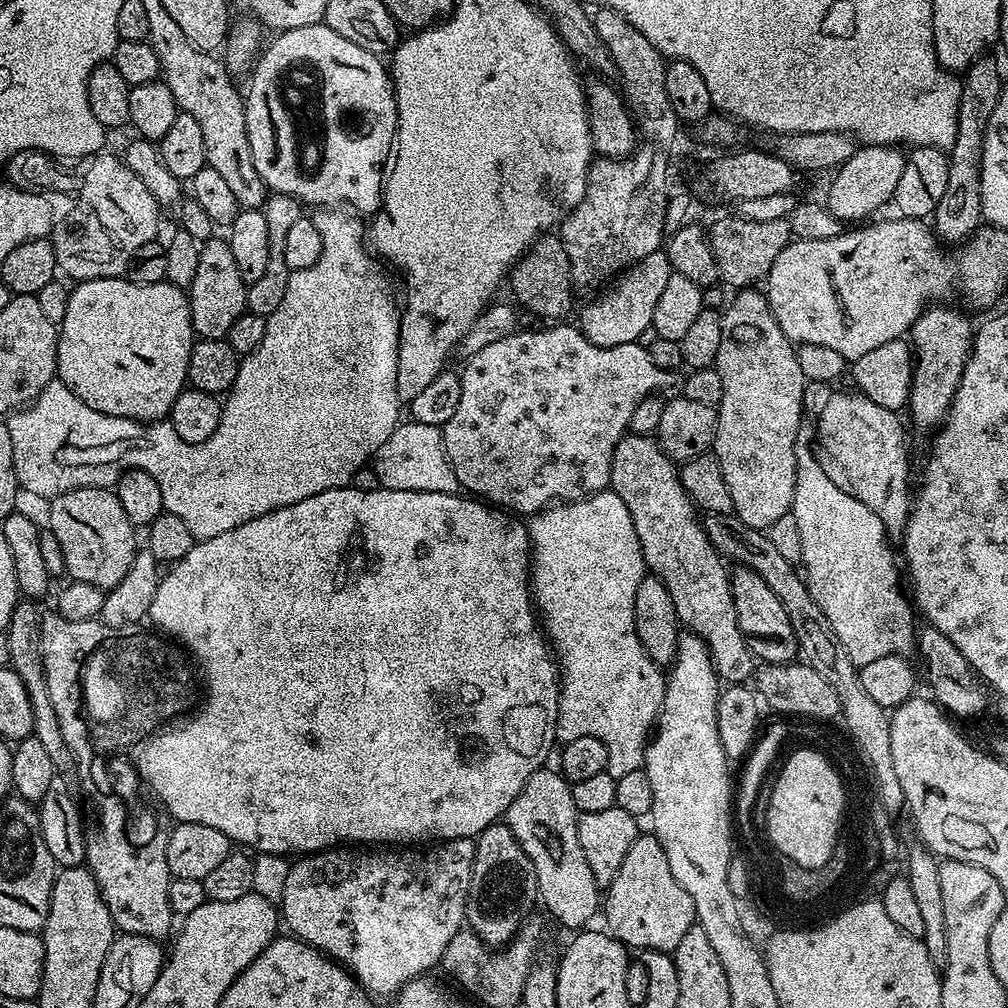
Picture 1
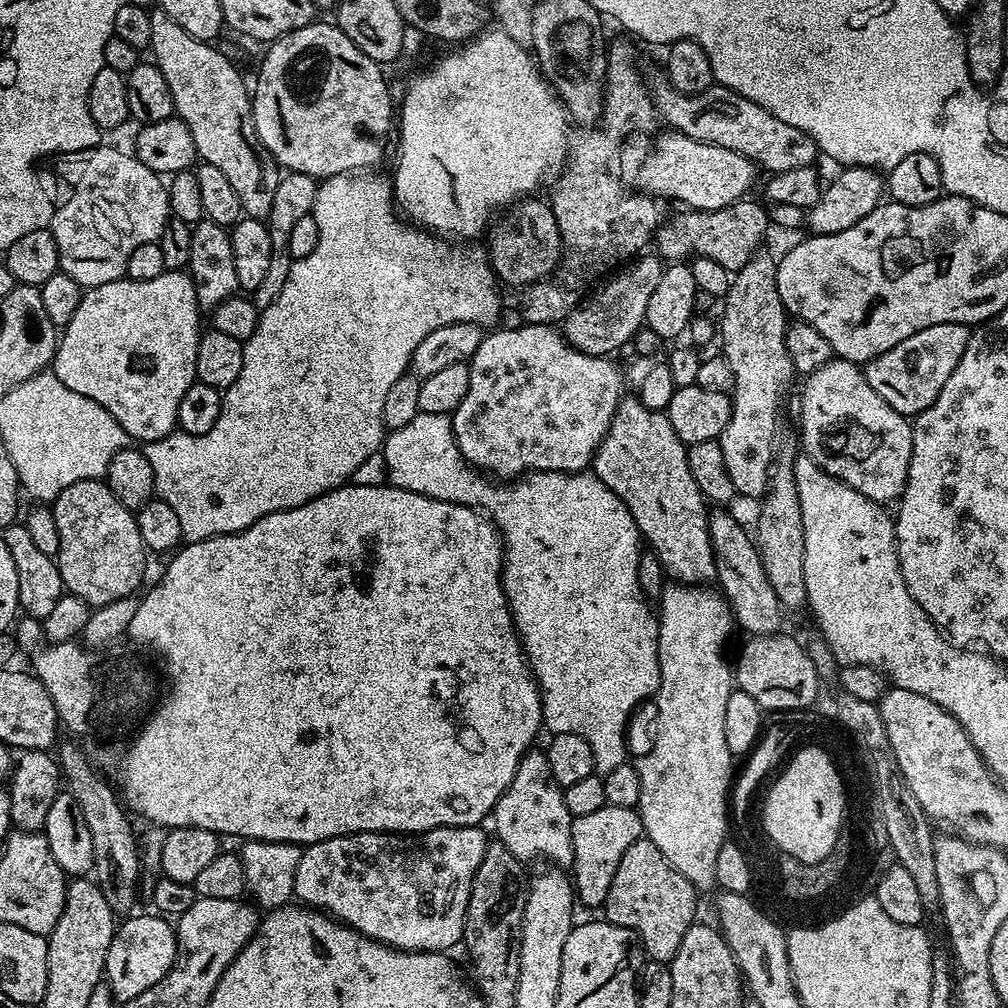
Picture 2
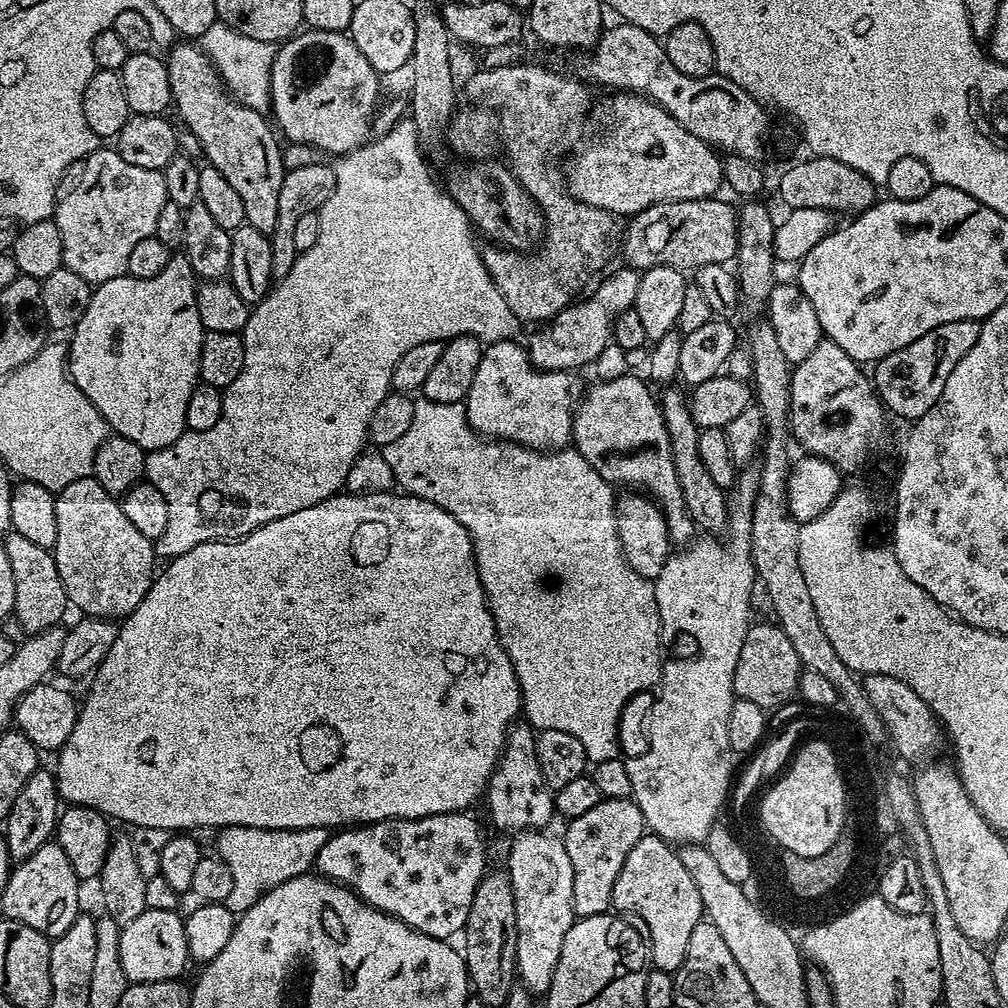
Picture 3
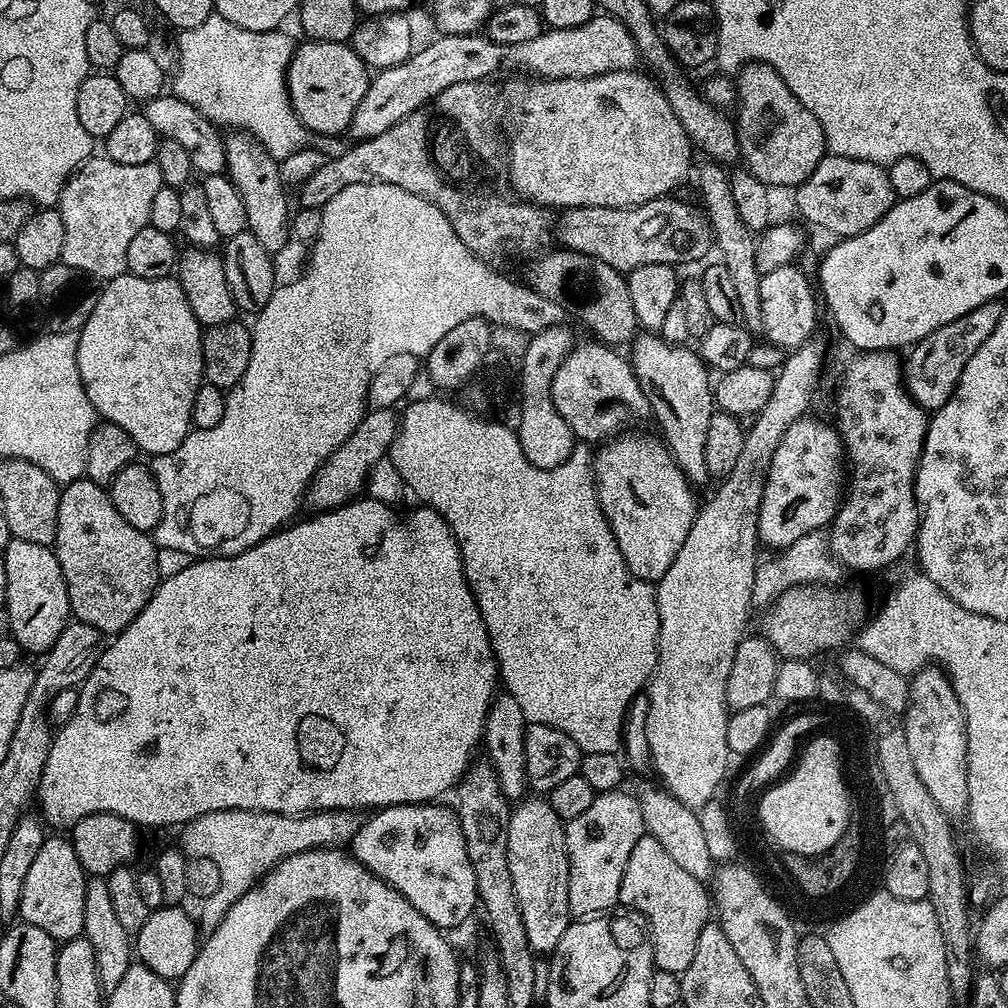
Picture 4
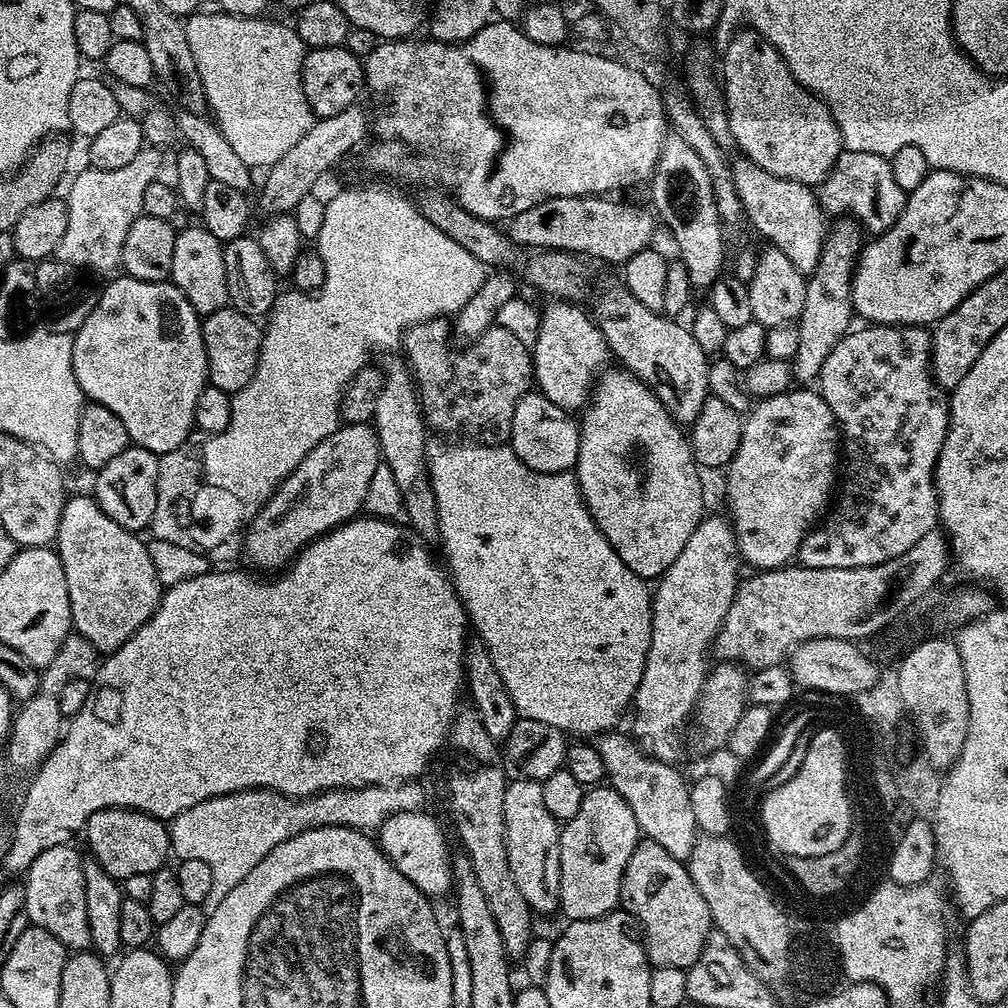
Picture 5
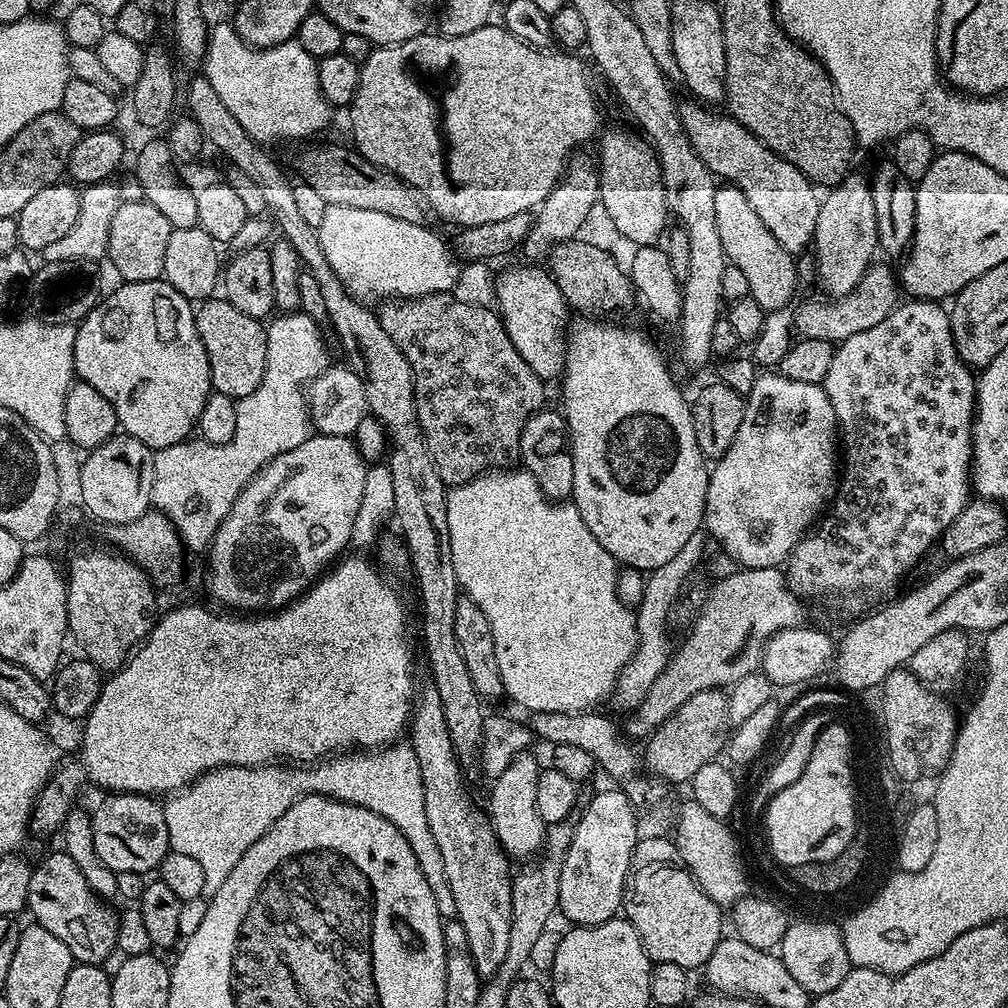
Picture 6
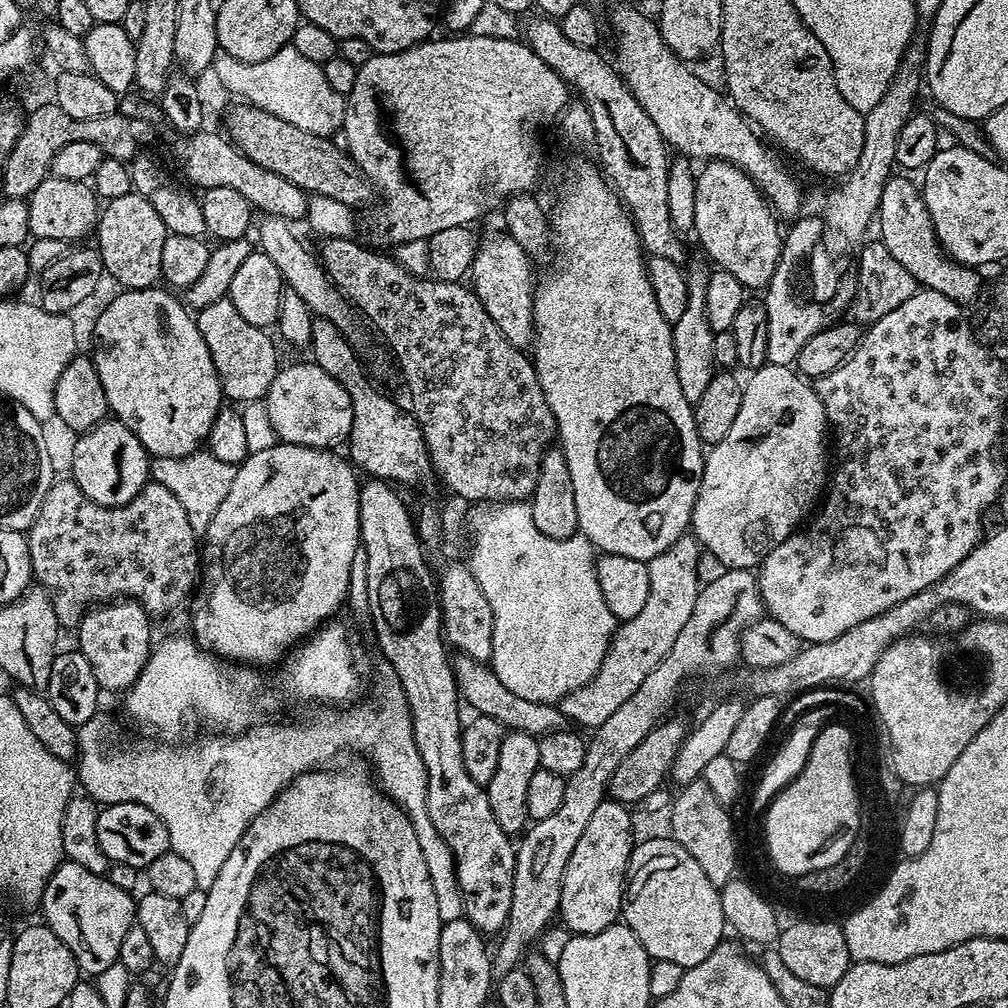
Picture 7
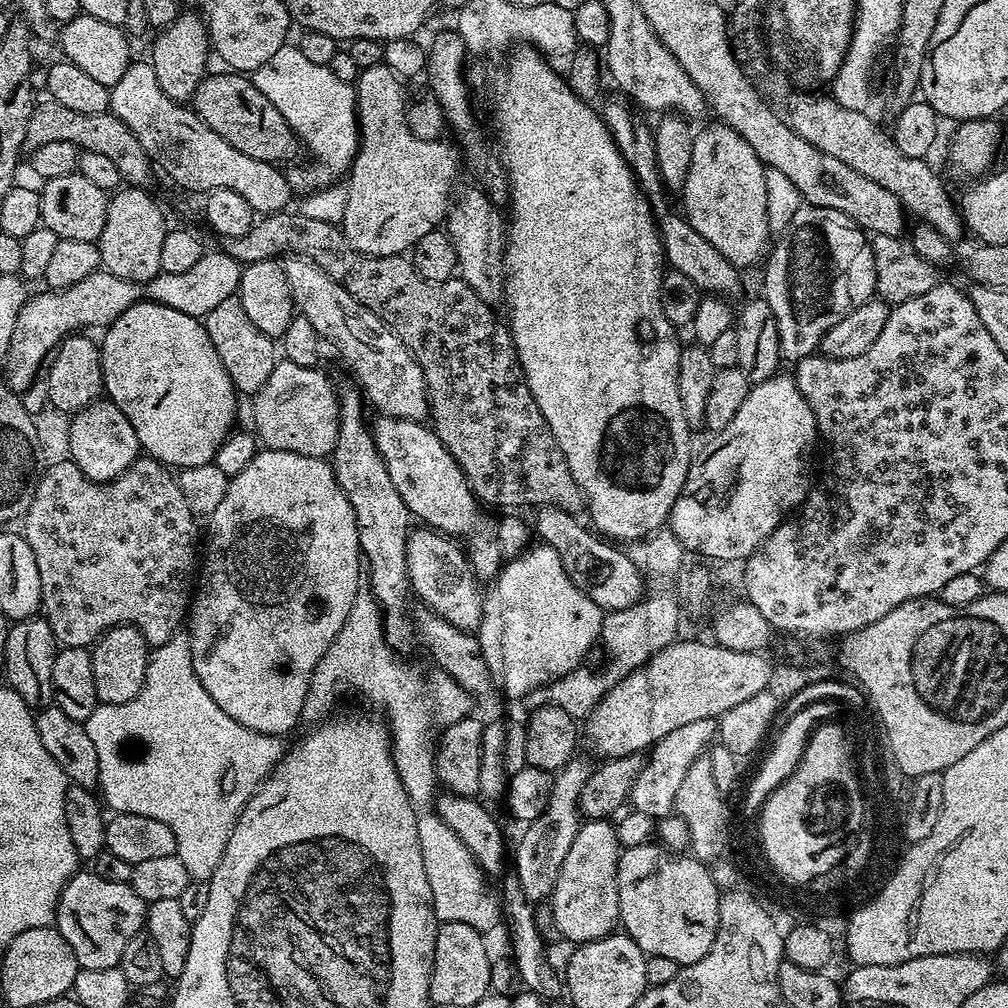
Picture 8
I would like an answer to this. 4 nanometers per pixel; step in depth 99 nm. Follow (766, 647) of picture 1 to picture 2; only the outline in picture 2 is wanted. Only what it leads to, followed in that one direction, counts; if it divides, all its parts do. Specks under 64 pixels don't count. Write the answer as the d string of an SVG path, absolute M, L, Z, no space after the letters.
M716 510L708 517L708 533L712 543L712 553L716 563L716 579L719 591L732 610L732 619L740 624L752 636L770 636L781 631L780 615L782 609L770 578L762 566L762 558L753 537L728 513L728 510Z

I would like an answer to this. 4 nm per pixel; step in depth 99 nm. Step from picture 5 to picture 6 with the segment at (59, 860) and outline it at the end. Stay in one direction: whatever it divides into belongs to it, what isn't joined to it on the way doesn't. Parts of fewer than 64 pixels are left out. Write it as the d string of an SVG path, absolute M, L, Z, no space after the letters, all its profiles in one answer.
M63 850L50 853L40 865L37 863L33 867L27 911L32 911L31 919L35 923L66 942L73 961L103 965L104 959L116 952L118 916L107 906L101 896L90 888L90 883L86 882L74 860Z

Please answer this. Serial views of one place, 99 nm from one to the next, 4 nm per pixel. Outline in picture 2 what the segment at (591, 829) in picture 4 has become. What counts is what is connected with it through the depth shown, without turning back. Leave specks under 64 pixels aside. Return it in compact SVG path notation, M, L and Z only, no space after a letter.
M604 804L591 814L582 814L572 822L572 862L570 879L574 885L574 896L588 908L603 909L606 894L610 894L610 882L614 882L614 873L622 854L634 846L636 840L644 836L644 823L640 821L639 811L635 808L610 806Z

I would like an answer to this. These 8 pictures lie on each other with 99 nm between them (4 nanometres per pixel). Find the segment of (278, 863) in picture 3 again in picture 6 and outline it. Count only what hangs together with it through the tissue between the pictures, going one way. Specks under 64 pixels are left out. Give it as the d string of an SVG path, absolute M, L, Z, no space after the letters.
M397 742L379 750L352 750L347 754L336 754L327 762L317 762L311 766L281 766L279 763L263 765L259 768L215 768L187 788L180 789L163 805L168 827L168 842L171 851L186 854L201 864L206 877L204 896L212 897L226 878L230 878L230 870L242 862L242 854L266 834L298 802L303 796L331 796L333 800L345 800L347 804L362 806L366 810L374 810L374 814L382 814L404 837L411 842L414 854L418 858L418 866L422 874L426 874L426 882L430 882L430 890L434 890L434 902L438 902L441 917L455 917L454 894L450 894L450 882L446 882L446 866L442 866L442 850L438 850L438 842L434 842L434 834L430 834L430 822L426 822L426 794L422 794L422 770L418 766L418 758L414 754L411 743Z

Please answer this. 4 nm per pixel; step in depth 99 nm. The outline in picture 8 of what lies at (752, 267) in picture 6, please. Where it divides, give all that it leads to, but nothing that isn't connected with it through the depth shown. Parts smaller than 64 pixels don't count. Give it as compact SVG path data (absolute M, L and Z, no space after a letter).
M712 122L709 128L695 133L690 170L682 193L683 215L722 258L741 270L747 269L747 264L759 265L770 248L764 170L764 163L754 154L750 142L729 124Z

